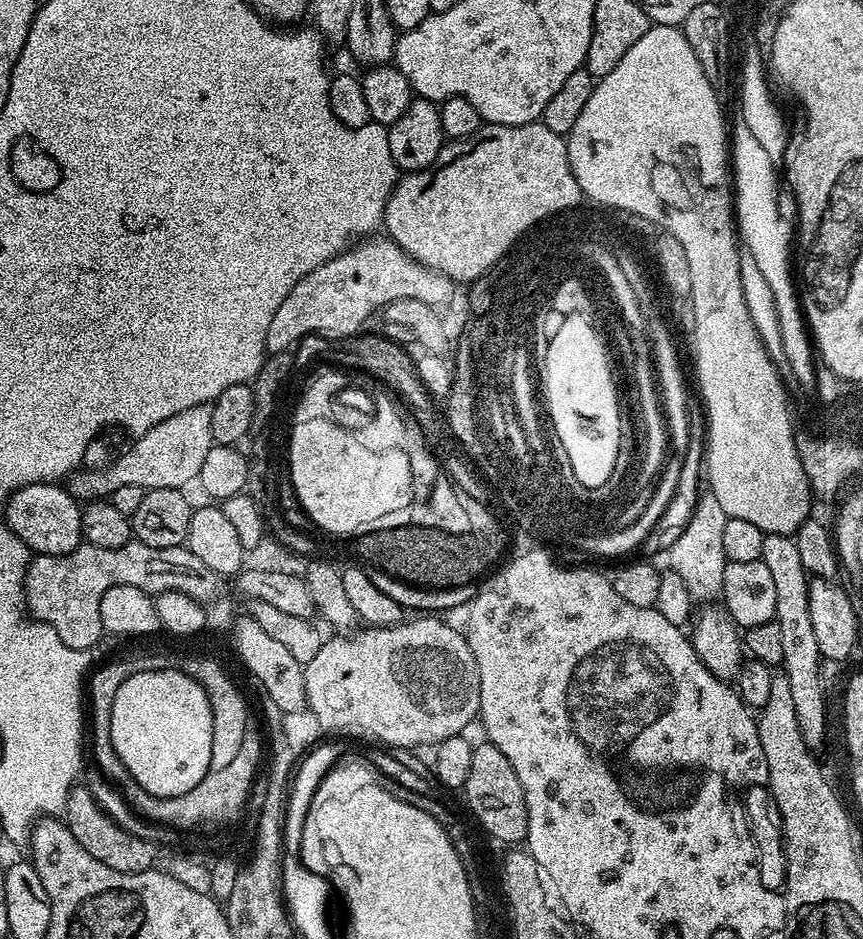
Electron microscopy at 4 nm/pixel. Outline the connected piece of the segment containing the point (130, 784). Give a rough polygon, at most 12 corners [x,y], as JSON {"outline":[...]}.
{"outline":[[140,658],[116,660],[91,673],[91,759],[116,780],[137,815],[180,830],[180,808],[151,796],[108,750],[108,703]]}

